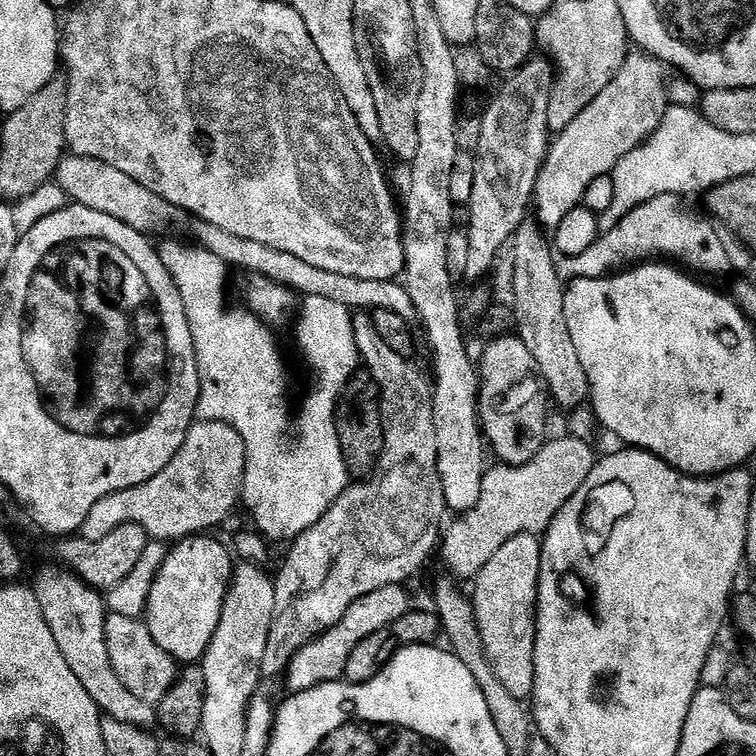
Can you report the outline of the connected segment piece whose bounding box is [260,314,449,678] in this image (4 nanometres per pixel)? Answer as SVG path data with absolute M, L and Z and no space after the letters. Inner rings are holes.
M356 314L352 317L352 325L354 326L354 342L360 351L360 359L367 375L373 376L376 384L380 387L380 405L382 406L382 418L384 419L384 453L380 459L379 471L367 480L349 483L347 489L341 494L337 501L330 506L326 514L308 530L302 533L301 536L291 541L288 552L288 557L284 560L284 565L280 568L280 573L275 573L276 589L274 590L274 618L270 618L270 638L266 640L266 654L262 656L262 666L260 667L261 677L268 676L283 677L288 671L290 662L296 657L298 652L304 646L310 643L311 640L316 640L322 634L326 634L328 630L334 626L338 626L338 622L342 622L342 614L346 614L346 610L350 610L350 606L354 606L354 602L358 602L366 594L370 594L374 590L382 590L382 586L390 586L391 584L404 584L408 579L427 562L431 556L437 551L438 545L442 540L442 529L445 527L446 519L444 520L444 512L449 511L446 498L442 494L442 478L438 478L438 434L434 426L434 414L432 413L432 388L424 381L424 376L415 367L413 361L401 358L398 354L394 354L394 350L390 350L390 346L386 346L386 342L380 335L378 330L374 330L374 322L371 315ZM368 548L400 548L393 556L383 556L380 552L371 552Z

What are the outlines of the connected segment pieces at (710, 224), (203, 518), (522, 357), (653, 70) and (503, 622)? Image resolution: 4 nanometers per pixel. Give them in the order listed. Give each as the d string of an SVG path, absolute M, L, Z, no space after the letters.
M672 194L658 195L650 198L650 202L642 202L642 206L630 210L630 214L626 214L626 218L622 218L614 230L603 233L594 246L590 246L590 250L578 254L571 261L571 275L576 278L595 278L611 273L617 267L616 263L624 266L629 262L648 262L652 259L680 260L690 264L689 269L698 274L729 275L732 272L730 258L723 248L715 223L705 215L690 214L685 204L683 197Z
M200 420L193 423L186 434L186 442L182 442L182 450L174 454L166 470L150 478L150 482L102 498L102 502L95 504L90 514L86 514L86 522L80 527L79 535L90 542L98 542L106 538L106 534L114 534L114 530L123 524L142 526L148 537L156 542L179 542L189 536L207 533L215 524L216 527L223 525L233 515L232 507L241 499L245 470L246 450L238 430L222 422Z
M519 335L503 336L497 340L489 340L483 345L484 353L478 356L478 371L480 374L480 427L482 435L486 441L487 447L497 457L495 458L501 464L509 464L512 468L522 466L526 462L530 462L538 454L538 450L542 450L546 441L549 439L548 433L548 408L550 409L550 397L548 394L548 383L544 381L542 370L538 370L538 362L534 362L534 354L530 354L530 349L526 347L526 342L520 340Z
M629 55L614 82L610 82L610 86L606 86L606 90L602 90L602 94L598 94L598 98L566 126L566 130L555 133L548 145L548 157L538 174L534 197L535 219L545 229L556 229L570 210L583 205L586 190L594 178L611 176L630 150L646 142L650 134L658 130L664 111L670 107L664 72L665 65L653 56Z
M531 532L518 534L518 538L510 538L506 546L482 566L482 570L474 577L476 589L471 589L470 599L474 606L474 614L478 622L478 634L482 634L482 646L486 646L486 658L490 666L494 666L494 674L506 686L506 691L514 698L528 702L534 690L534 646L536 645L536 603L538 602L538 586L540 585L540 567L542 566L542 540Z

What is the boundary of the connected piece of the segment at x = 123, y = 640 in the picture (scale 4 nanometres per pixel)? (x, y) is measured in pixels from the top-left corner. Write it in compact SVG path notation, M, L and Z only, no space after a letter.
M111 614L106 622L106 646L110 650L110 660L114 670L118 670L118 676L142 702L150 702L159 705L160 700L166 698L166 694L176 685L178 677L178 664L166 650L154 642L147 623L143 619L122 618L122 614Z

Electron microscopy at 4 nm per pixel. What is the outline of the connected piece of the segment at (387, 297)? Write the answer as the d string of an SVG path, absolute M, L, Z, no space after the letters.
M75 154L65 155L56 168L54 183L68 195L71 203L98 210L98 214L110 214L110 218L118 218L118 222L138 230L143 236L157 238L175 228L185 228L190 235L196 236L195 243L199 247L222 258L229 269L242 268L246 274L270 278L301 297L330 298L330 302L338 302L353 310L394 310L394 314L402 314L402 318L410 322L416 320L414 302L410 302L410 294L403 283L396 280L350 278L346 274L334 274L331 270L318 270L310 266L310 262L294 258L294 254L262 246L260 242L250 242L248 238L238 238L236 234L229 234L218 226L210 226L210 222L191 216L186 210L166 202L166 198L158 198L154 190L146 190L146 186L134 182L130 174L122 174L122 170L106 162Z

